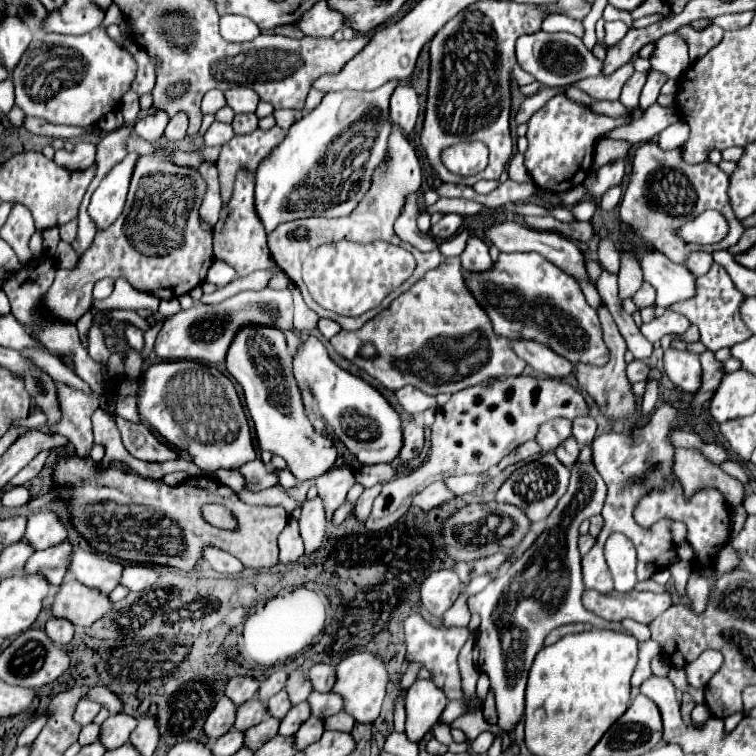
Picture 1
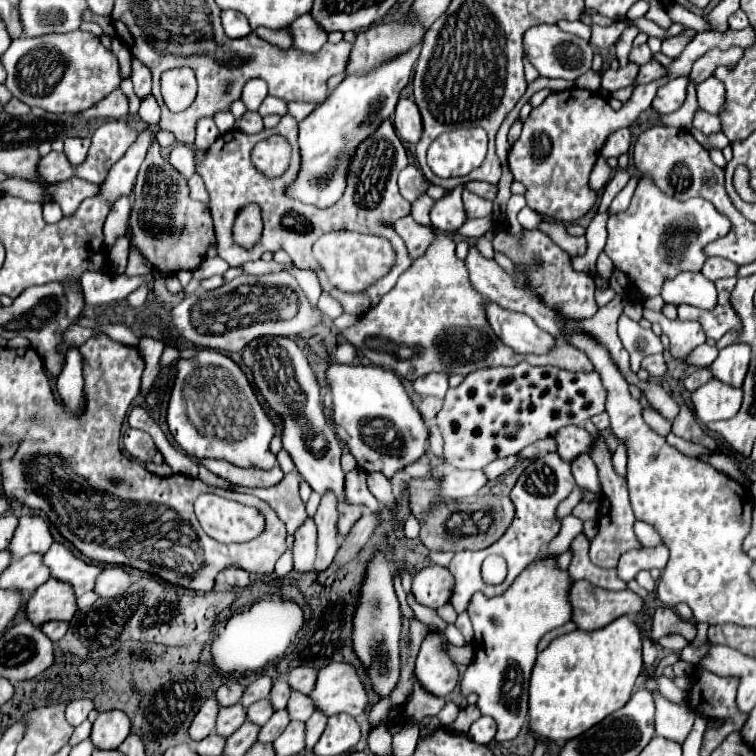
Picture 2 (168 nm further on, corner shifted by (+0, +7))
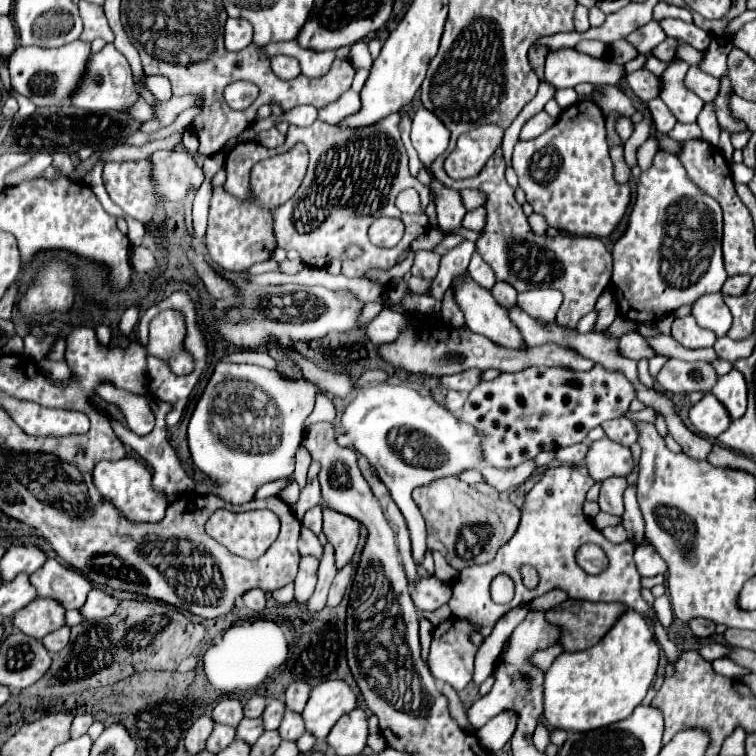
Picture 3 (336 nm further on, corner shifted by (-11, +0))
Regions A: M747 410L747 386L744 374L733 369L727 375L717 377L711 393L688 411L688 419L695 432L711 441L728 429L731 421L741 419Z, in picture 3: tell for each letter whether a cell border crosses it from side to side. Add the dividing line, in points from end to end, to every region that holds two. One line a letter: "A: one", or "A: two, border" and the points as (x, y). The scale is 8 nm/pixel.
A: two, border (711, 393), (727, 411), (731, 420)

